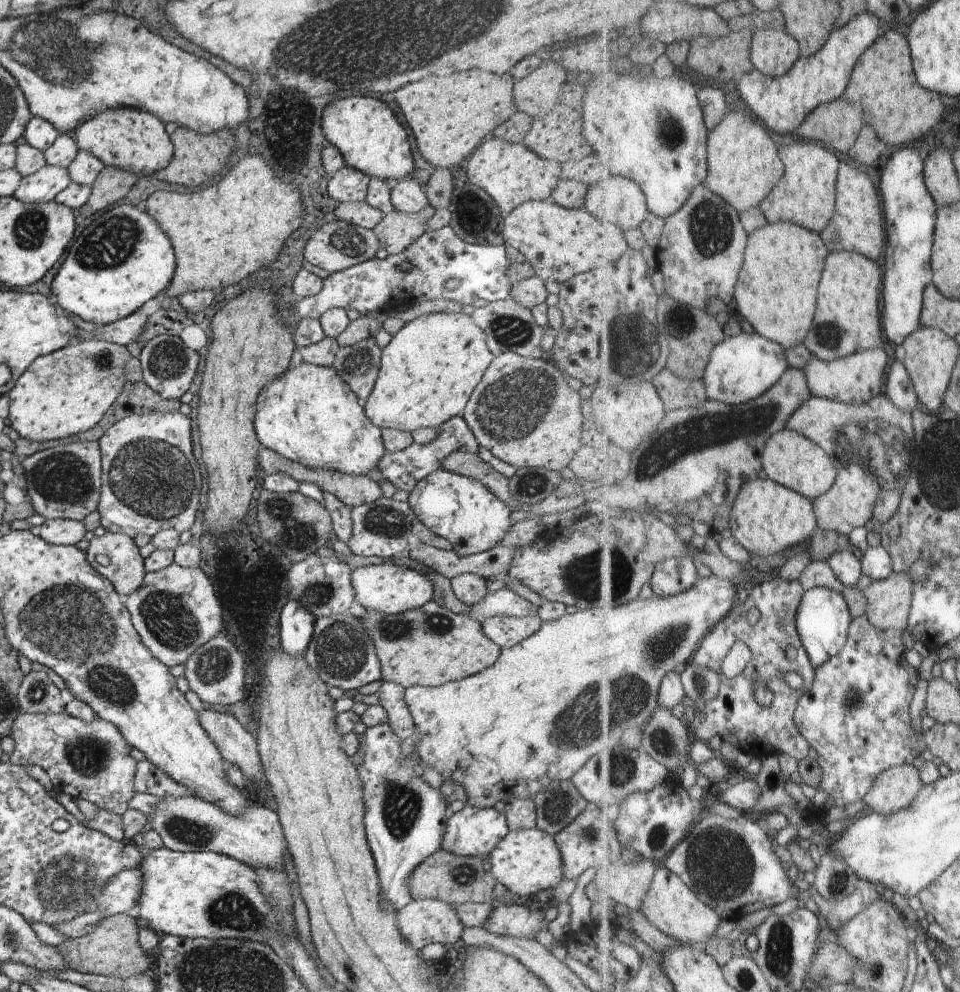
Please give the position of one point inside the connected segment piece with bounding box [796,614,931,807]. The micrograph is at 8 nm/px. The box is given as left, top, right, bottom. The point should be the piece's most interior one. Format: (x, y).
(858, 715)

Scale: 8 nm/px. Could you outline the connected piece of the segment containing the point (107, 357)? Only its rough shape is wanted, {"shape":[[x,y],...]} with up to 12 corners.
{"shape":[[92,338],[36,357],[8,428],[60,440],[123,391],[126,346]]}

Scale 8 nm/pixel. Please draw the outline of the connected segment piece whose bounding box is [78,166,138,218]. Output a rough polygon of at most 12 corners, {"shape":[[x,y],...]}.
{"shape":[[105,166],[91,184],[90,198],[78,209],[94,216],[122,200],[138,177]]}

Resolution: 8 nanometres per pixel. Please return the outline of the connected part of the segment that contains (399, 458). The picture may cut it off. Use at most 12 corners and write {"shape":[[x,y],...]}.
{"shape":[[461,416],[430,444],[386,452],[376,468],[410,493],[448,454],[478,454],[510,479],[517,468],[480,446]]}

